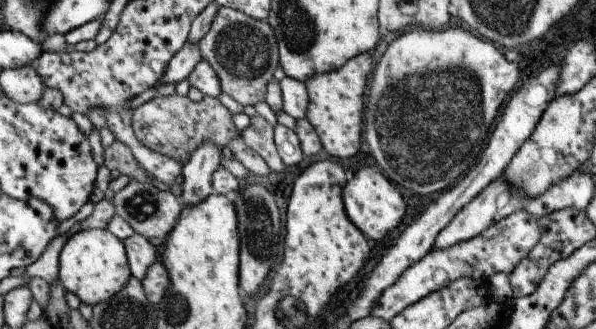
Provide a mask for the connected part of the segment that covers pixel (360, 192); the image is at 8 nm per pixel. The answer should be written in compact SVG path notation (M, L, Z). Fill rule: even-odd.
M362 169L353 174L353 178L347 181L343 188L342 201L345 214L352 225L355 225L366 238L370 237L372 241L384 239L384 235L392 229L398 227L398 223L404 217L404 201L400 193L396 191L396 185L388 181L387 177L380 169Z

